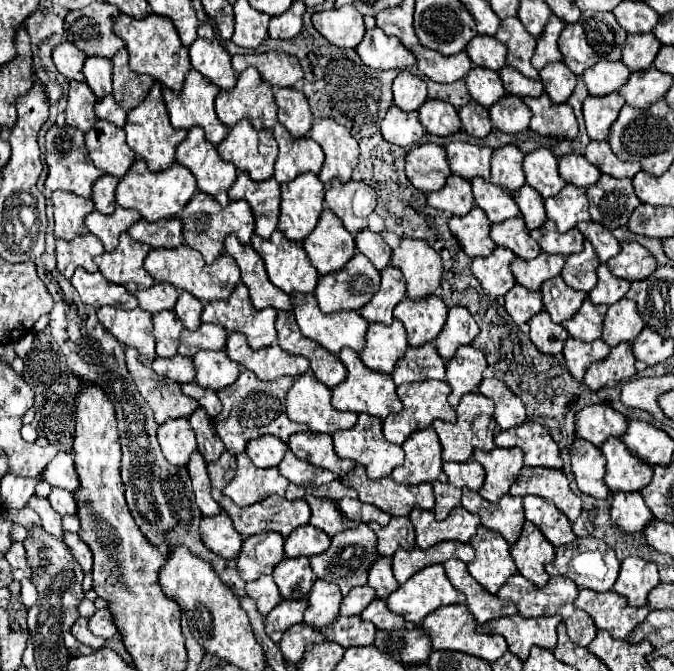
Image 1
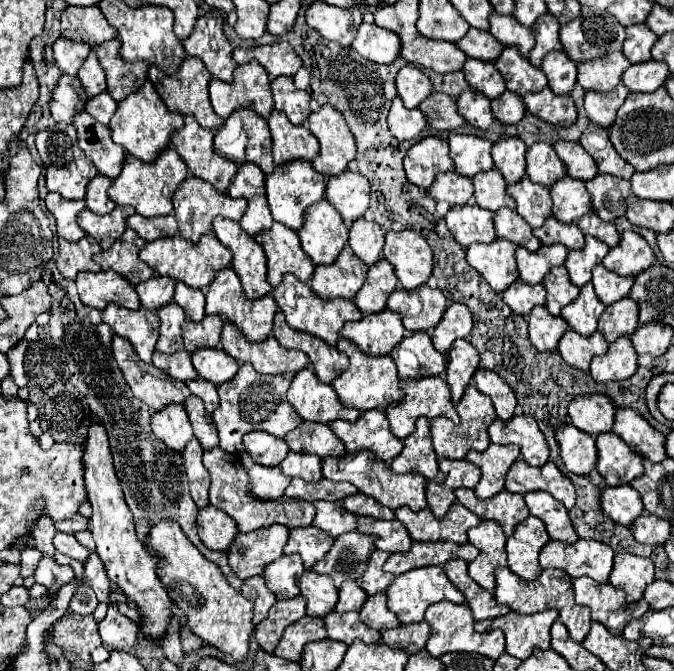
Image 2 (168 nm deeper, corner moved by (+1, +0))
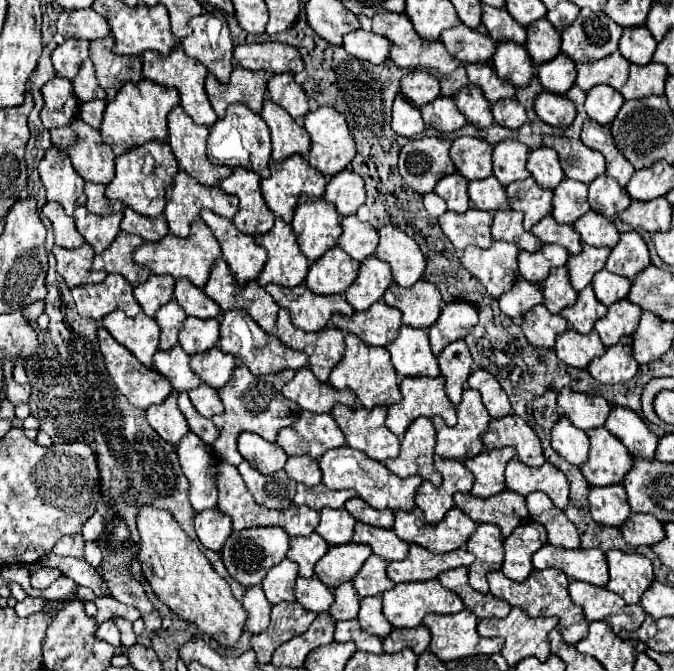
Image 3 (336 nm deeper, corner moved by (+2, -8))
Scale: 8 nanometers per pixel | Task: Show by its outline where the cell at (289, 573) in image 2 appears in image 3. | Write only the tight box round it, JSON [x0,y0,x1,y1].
[262,559,298,605]

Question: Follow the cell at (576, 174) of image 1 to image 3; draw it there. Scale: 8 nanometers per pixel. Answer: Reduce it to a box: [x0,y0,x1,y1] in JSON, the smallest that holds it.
[544,137,606,183]

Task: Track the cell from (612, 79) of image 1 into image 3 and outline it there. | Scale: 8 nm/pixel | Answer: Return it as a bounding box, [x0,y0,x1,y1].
[576,51,630,91]

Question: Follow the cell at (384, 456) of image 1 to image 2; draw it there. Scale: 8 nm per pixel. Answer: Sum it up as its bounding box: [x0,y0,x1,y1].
[329,409,403,463]

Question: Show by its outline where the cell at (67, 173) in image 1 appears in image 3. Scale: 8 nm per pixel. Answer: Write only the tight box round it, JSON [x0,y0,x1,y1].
[38,147,86,215]

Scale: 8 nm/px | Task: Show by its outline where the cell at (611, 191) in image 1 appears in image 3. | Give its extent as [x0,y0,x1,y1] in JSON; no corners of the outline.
[588,175,632,219]

